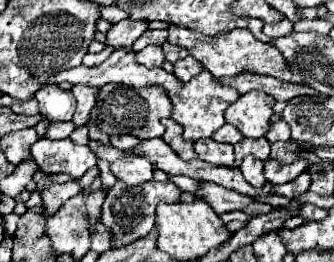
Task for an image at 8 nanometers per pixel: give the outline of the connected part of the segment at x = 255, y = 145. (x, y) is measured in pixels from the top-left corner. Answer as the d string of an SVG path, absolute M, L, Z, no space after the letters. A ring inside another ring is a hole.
M242 139L234 145L234 151L236 151L236 159L232 167L238 167L240 161L250 153L266 153L266 157L270 157L270 143L268 139Z

